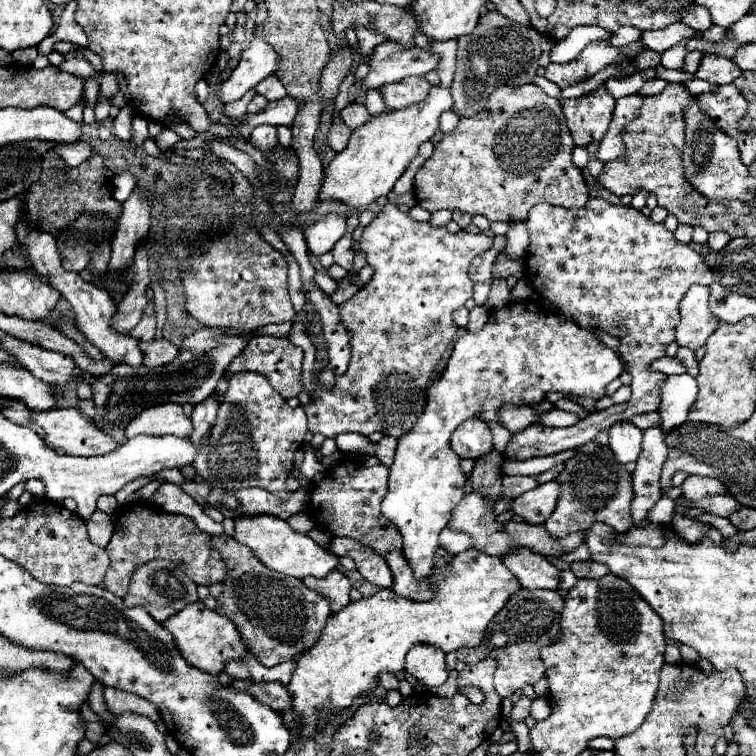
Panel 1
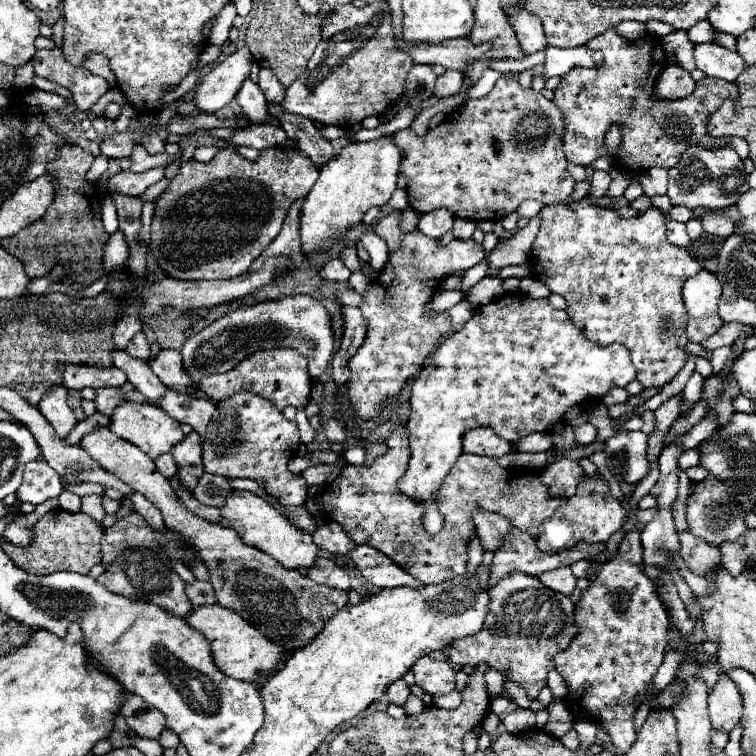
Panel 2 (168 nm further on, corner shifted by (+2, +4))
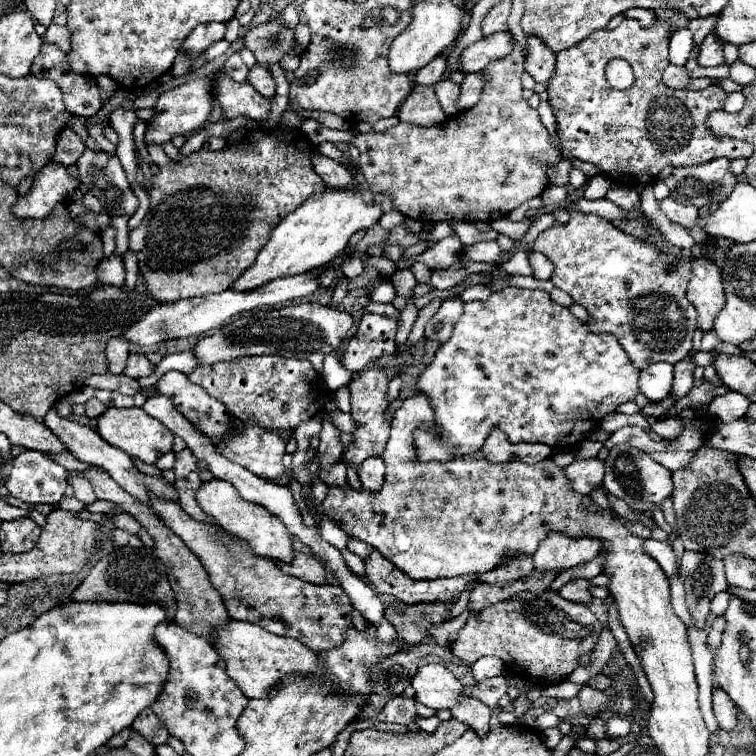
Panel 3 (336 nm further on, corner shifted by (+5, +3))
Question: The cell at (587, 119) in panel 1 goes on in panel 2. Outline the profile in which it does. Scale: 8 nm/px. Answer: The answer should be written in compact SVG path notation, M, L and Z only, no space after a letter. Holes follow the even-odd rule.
M615 28L607 30L605 34L599 34L597 38L589 40L587 46L591 50L603 50L605 62L597 70L589 68L573 68L555 90L553 102L559 106L565 118L565 156L567 160L587 166L593 160L601 156L609 156L603 138L607 128L617 122L621 126L623 136L629 136L629 140L623 140L619 150L619 160L631 166L641 168L641 172L661 166L671 168L679 162L681 154L685 152L687 144L701 144L707 148L719 148L729 146L733 148L741 158L747 158L749 146L743 138L715 138L707 132L709 116L719 110L725 98L739 98L739 90L733 82L725 82L721 78L703 78L697 82L695 92L687 98L681 98L677 102L661 100L653 102L651 92L659 74L666 66L667 57L661 40L655 36L645 36L639 40L623 40Z

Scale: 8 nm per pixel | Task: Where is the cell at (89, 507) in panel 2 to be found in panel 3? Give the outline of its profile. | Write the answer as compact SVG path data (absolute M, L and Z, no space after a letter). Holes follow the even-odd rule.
M70 471L68 473L68 483L74 487L74 497L82 503L92 503L96 501L94 489L90 485L90 481L80 473L80 471Z

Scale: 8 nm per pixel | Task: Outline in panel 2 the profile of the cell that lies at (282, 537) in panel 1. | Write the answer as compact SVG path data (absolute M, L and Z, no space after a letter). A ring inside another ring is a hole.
M237 490L235 494L227 496L227 504L221 508L221 524L223 520L227 520L225 526L233 528L245 544L257 550L263 550L265 554L281 562L281 566L285 566L287 570L313 566L319 556L319 546L313 542L311 534L305 534L303 530L297 530L295 526L291 526L291 522L281 512L271 508L263 498L259 498L253 492Z

